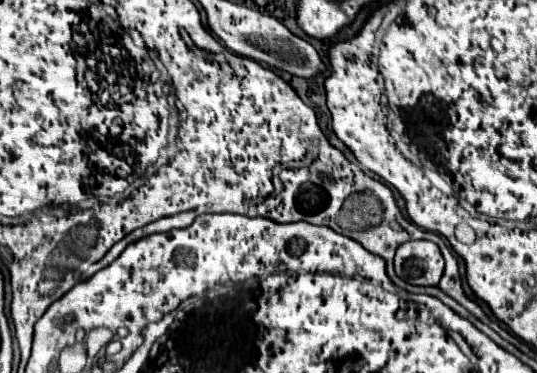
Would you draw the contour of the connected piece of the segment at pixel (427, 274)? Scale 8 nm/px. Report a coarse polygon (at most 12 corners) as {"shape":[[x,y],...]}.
{"shape":[[407,241],[395,271],[413,285],[439,285],[443,255],[431,241]]}

